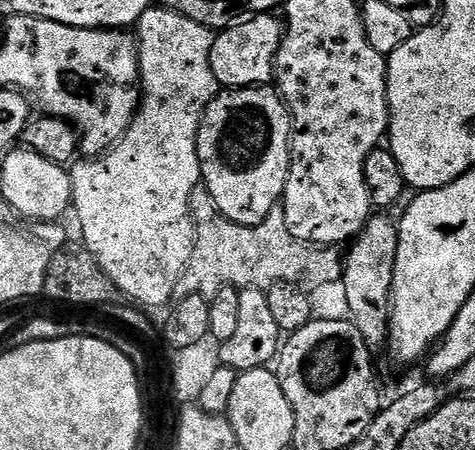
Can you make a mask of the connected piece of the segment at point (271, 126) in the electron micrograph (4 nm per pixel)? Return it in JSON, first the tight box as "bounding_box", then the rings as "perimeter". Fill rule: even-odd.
{"bounding_box":[197,86,291,226],"perimeter":[[[271,86],[223,90],[205,110],[197,138],[199,174],[220,214],[241,226],[257,226],[280,203],[291,165],[291,112]]]}

